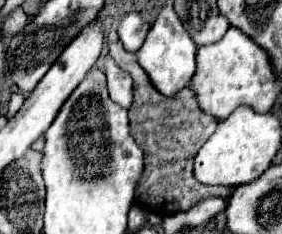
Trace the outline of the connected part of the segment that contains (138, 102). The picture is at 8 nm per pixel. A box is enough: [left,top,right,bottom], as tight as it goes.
[109,41,235,217]

